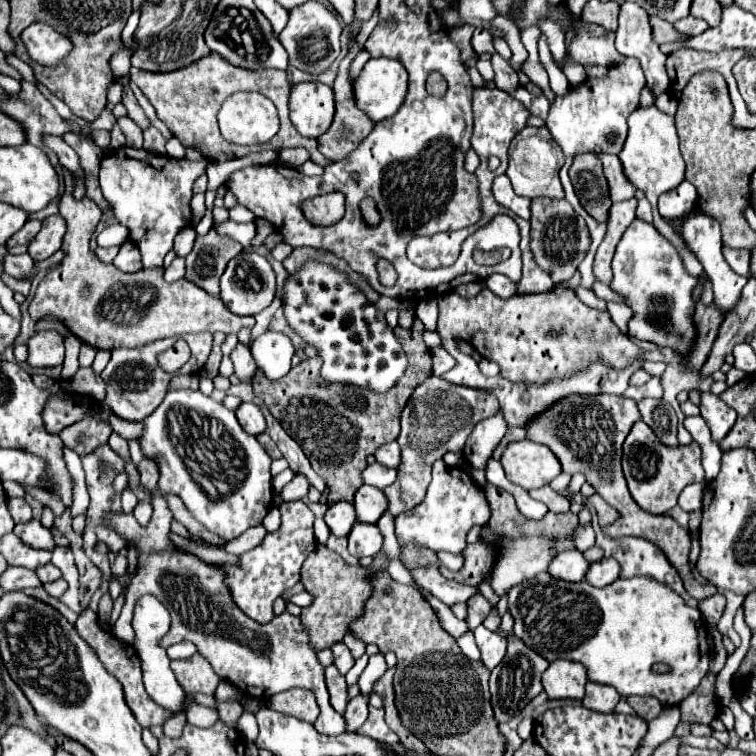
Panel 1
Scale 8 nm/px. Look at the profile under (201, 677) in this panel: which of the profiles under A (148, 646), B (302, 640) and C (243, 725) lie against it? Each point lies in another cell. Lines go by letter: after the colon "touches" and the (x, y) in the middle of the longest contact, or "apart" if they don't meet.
A: touches (177, 681)
B: touches (210, 664)
C: apart

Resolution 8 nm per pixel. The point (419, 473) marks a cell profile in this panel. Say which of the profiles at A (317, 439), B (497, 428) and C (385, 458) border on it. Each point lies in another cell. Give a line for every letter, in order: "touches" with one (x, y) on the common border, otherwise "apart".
A: touches (407, 402)
B: touches (475, 426)
C: touches (400, 453)

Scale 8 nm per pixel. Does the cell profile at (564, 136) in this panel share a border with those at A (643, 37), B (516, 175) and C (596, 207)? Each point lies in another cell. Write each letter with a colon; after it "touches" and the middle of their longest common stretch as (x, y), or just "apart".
A: touches (640, 66)
B: touches (555, 140)
C: touches (586, 153)

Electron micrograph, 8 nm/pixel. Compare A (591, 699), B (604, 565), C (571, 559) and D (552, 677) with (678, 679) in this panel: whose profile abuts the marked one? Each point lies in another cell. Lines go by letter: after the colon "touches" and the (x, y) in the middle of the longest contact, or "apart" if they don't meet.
A: touches (607, 685)
B: touches (600, 587)
C: touches (564, 579)
D: touches (574, 661)

